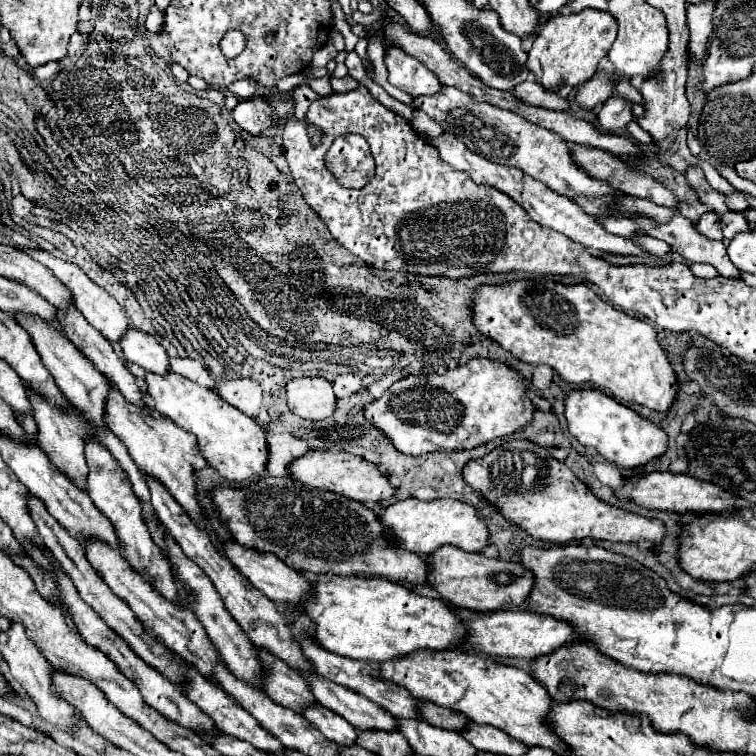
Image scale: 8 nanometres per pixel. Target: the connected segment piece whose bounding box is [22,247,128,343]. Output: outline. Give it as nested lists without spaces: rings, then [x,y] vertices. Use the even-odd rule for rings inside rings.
[[[26,247],[26,249],[22,249],[24,253],[28,253],[32,259],[36,259],[36,261],[40,261],[44,267],[48,267],[60,281],[62,281],[62,285],[70,291],[70,295],[72,295],[72,303],[76,305],[76,309],[80,309],[82,311],[82,315],[88,319],[88,323],[92,325],[92,327],[96,327],[106,339],[110,339],[112,343],[118,343],[118,337],[128,329],[128,321],[126,321],[126,313],[122,313],[122,307],[114,301],[114,297],[112,295],[108,295],[108,291],[106,289],[102,289],[102,287],[98,287],[96,283],[92,283],[88,277],[86,277],[86,273],[78,267],[78,265],[74,265],[74,263],[70,263],[70,261],[62,261],[62,259],[56,259],[52,253],[48,253],[48,251],[42,251],[42,249],[30,249],[30,247]]]

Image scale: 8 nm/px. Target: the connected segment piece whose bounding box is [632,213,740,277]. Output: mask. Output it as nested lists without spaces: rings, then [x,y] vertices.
[[[676,213],[676,215],[674,215],[670,221],[666,221],[666,223],[658,223],[658,221],[654,221],[654,219],[650,219],[650,217],[642,217],[642,215],[634,215],[632,219],[638,223],[640,229],[644,229],[646,235],[650,235],[650,237],[654,237],[654,239],[666,241],[668,245],[672,245],[672,249],[674,249],[676,253],[680,253],[682,257],[686,257],[690,263],[710,263],[722,277],[740,277],[740,271],[736,269],[736,265],[734,265],[734,263],[728,259],[728,255],[726,255],[724,243],[722,243],[722,241],[712,241],[712,239],[700,235],[698,229],[696,229],[696,225],[694,225],[690,219],[682,217],[680,213]]]

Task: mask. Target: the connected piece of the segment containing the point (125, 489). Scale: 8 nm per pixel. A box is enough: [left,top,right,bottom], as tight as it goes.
[86,439,180,607]

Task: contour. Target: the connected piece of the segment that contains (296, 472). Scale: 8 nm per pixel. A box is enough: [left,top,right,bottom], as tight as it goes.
[288,451,394,503]

